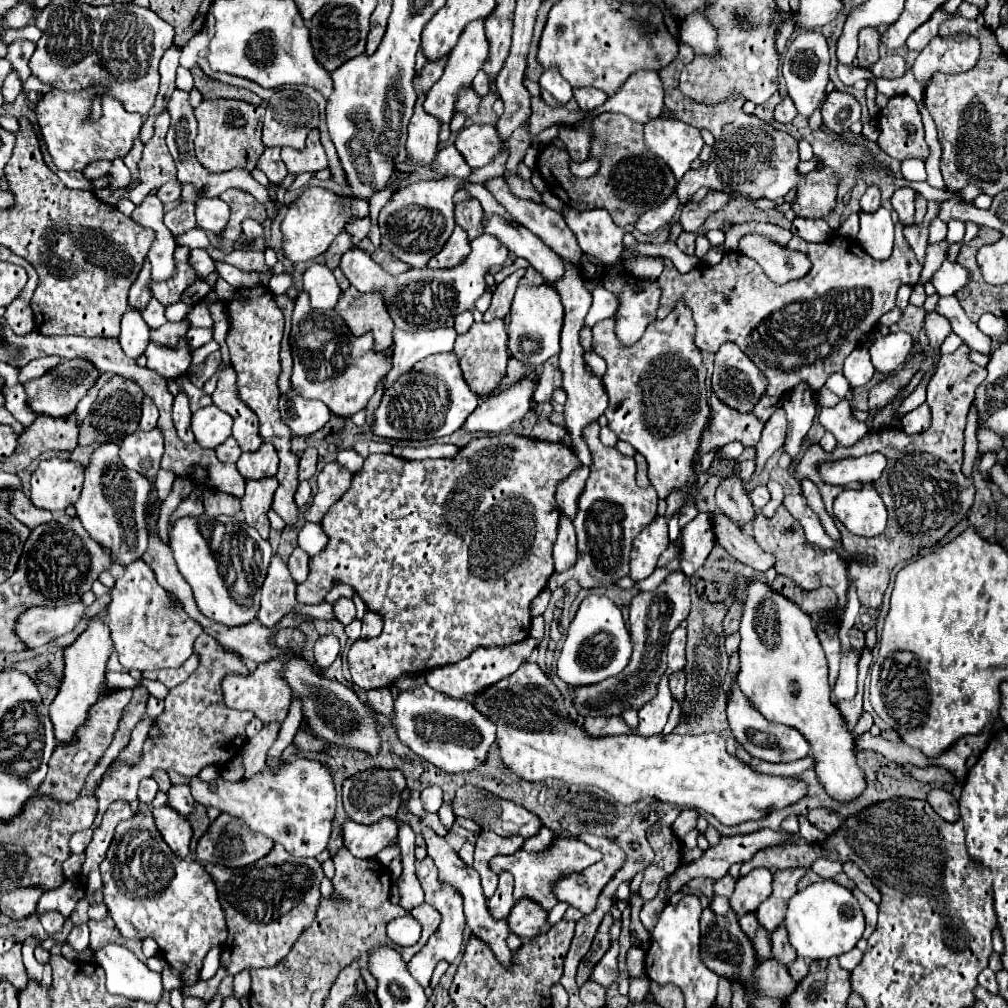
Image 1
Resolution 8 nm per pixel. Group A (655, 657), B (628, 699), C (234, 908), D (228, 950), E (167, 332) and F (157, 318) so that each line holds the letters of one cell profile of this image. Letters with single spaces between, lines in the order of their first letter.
A B
C D
E
F

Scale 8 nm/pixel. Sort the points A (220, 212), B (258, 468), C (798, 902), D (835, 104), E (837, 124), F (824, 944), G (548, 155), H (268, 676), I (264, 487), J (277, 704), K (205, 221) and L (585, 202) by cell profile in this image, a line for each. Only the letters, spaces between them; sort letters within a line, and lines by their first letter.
A K
B
C F
D E
G L
H J
I

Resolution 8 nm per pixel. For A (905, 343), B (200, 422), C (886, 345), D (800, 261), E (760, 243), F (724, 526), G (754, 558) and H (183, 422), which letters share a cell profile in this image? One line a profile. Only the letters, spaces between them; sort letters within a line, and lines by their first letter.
A C
B
D E
F G
H

